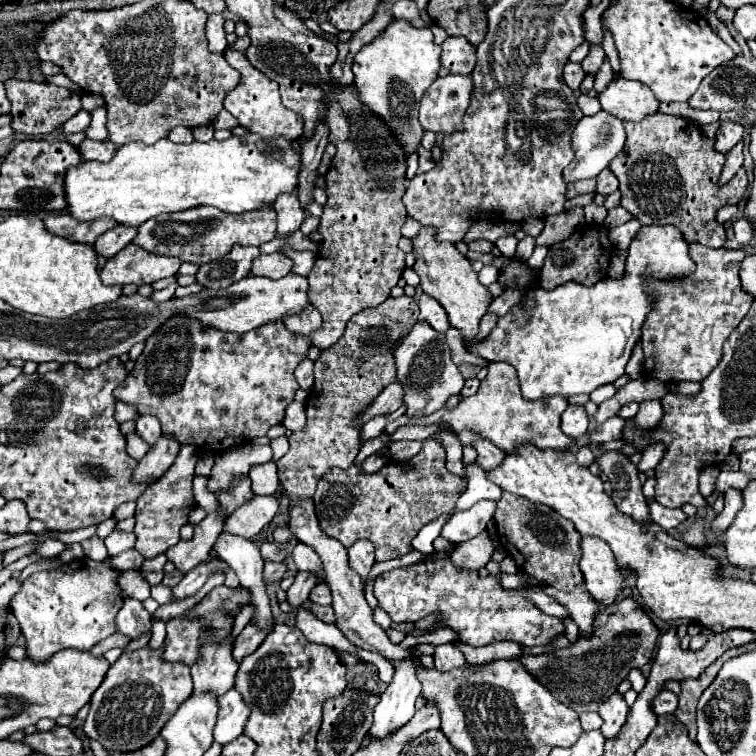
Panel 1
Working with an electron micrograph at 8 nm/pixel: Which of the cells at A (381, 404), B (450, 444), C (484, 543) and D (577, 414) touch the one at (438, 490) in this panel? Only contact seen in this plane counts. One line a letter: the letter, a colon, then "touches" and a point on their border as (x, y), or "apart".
A: apart
B: touches (445, 463)
C: apart
D: apart

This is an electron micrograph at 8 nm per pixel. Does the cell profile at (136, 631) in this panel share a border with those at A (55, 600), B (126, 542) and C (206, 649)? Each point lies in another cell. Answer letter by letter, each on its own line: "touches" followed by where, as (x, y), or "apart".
A: touches (116, 613)
B: apart
C: apart

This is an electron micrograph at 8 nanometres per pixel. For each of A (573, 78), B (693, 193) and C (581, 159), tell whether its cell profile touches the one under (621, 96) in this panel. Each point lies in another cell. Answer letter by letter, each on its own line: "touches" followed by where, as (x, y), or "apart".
A: apart
B: touches (641, 119)
C: touches (612, 114)

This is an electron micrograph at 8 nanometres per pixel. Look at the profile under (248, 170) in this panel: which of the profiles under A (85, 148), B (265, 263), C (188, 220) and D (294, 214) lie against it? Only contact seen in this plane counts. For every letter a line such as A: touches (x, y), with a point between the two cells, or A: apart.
A: touches (101, 161)
B: apart
C: touches (205, 205)
D: touches (282, 193)

